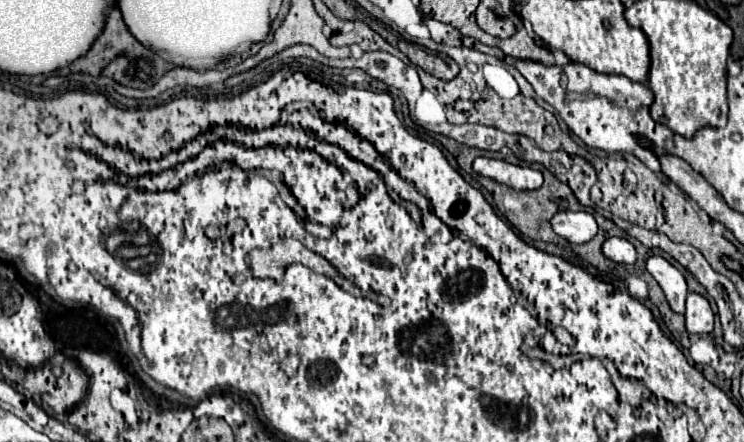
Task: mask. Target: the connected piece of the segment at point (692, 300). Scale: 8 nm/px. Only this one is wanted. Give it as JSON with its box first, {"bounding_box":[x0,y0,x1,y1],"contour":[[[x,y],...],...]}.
{"bounding_box":[686,293,714,335],"contour":[[[688,293],[686,299],[686,329],[694,335],[708,335],[714,329],[714,313],[708,299],[700,293]]]}

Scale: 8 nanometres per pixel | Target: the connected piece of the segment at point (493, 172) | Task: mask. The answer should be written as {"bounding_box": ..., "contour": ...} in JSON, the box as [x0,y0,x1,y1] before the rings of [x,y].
{"bounding_box":[474,157,542,189],"contour":[[[478,157],[474,159],[474,171],[490,177],[498,183],[504,183],[512,189],[538,189],[542,187],[542,173],[530,167],[520,167],[506,163],[502,159],[492,159],[492,157]]]}

